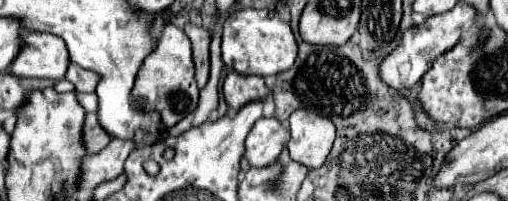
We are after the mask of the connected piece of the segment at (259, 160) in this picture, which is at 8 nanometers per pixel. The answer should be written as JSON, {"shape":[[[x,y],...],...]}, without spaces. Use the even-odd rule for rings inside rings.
{"shape":[[[261,118],[247,136],[247,144],[245,144],[247,162],[259,168],[275,164],[289,138],[291,134],[281,122],[277,122],[275,118]]]}

